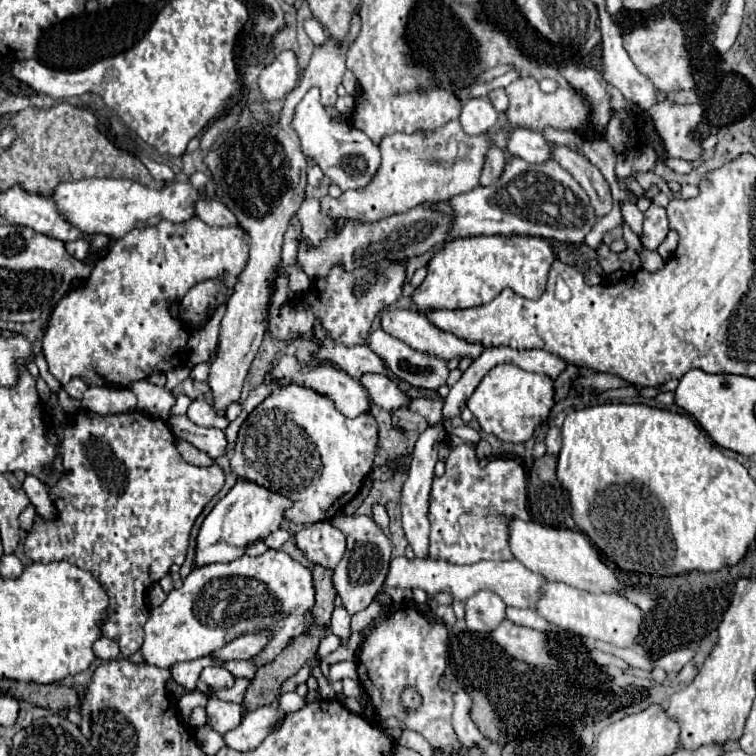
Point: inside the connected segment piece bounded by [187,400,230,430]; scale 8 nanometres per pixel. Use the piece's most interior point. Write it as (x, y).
(201, 413)

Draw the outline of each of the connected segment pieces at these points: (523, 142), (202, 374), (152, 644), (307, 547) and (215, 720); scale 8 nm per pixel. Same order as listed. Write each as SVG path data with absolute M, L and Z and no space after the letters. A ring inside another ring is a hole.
M517 128L509 138L509 152L531 162L531 164L545 164L553 158L553 150L547 138L539 132Z
M213 352L211 358L209 358L205 364L197 364L197 366L191 370L191 378L195 378L195 380L207 380L209 368L211 368L211 364L213 364L215 358L217 358L217 352Z
M267 550L257 558L241 556L233 562L197 566L183 580L181 588L171 590L167 600L151 610L139 652L145 664L171 668L175 662L207 656L241 634L269 628L273 640L255 656L255 664L263 666L277 658L291 638L307 630L313 600L315 590L309 568L281 550Z
M329 520L303 526L295 534L295 546L307 556L311 564L323 568L335 568L345 552L343 534L331 526Z
M211 696L207 700L207 724L217 730L221 736L225 736L229 730L233 730L235 726L241 724L243 718L243 708L241 704L231 704L231 702L223 702L215 696Z

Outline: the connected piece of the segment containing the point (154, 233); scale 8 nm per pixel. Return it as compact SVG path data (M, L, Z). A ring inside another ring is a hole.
M191 218L185 224L171 224L171 222L159 222L159 226L151 226L151 228L139 228L139 230L131 230L127 236L123 236L121 240L115 240L109 248L109 252L95 264L91 276L85 280L83 288L77 288L75 292L65 294L65 298L55 306L49 322L47 322L47 330L43 336L43 354L49 366L49 372L65 386L71 378L81 378L89 388L91 386L103 386L103 388L129 388L133 382L137 380L145 380L149 378L151 372L167 372L173 366L179 364L179 352L185 348L189 334L185 330L181 330L179 322L175 318L171 318L167 302L169 300L181 300L183 294L187 294L187 290L191 290L191 286L195 286L195 282L201 282L203 278L215 278L215 274L231 274L231 286L229 292L233 290L235 278L239 276L239 270L243 270L243 266L247 264L247 250L249 250L249 234L241 228L219 228L219 226L207 226L203 220L199 218Z

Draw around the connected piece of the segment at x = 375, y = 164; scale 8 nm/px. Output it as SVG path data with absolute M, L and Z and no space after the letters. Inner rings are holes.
M309 90L307 96L295 110L295 120L291 124L301 140L303 154L317 162L325 176L331 178L343 192L345 190L361 190L365 188L379 170L381 156L377 144L373 144L361 130L351 128L347 122L333 120L329 110L325 110L319 102L319 90Z

